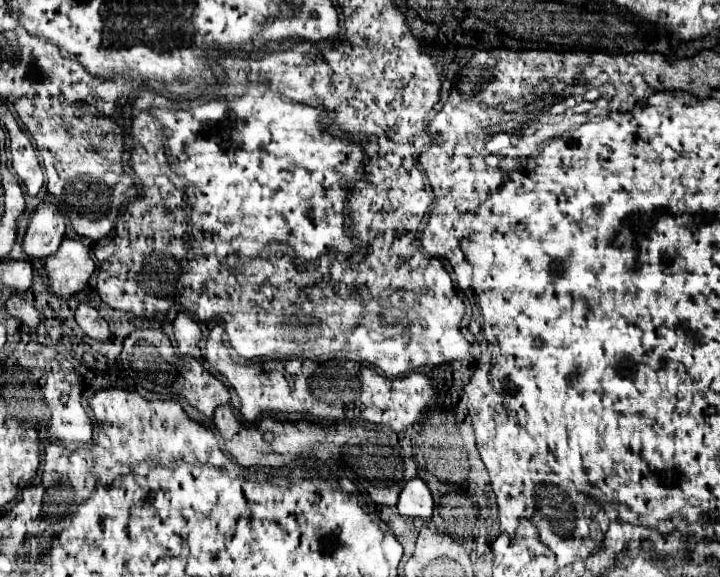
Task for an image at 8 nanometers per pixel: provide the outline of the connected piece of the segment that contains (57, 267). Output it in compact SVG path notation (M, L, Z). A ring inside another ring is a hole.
M65 238L59 254L45 262L47 288L59 298L69 300L87 286L93 270L95 262L89 256L89 248L77 238Z

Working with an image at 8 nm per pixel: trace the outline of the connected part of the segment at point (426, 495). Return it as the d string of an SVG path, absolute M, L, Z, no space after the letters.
M413 478L405 484L403 492L399 494L399 504L397 510L401 516L409 518L431 518L433 516L433 496L427 488L427 484L421 478Z

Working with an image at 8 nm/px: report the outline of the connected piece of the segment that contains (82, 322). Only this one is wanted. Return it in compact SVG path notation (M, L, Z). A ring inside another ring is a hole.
M79 304L77 312L75 312L75 320L77 324L81 326L81 330L93 338L93 340L99 340L99 342L107 342L109 336L111 336L111 330L109 330L109 324L101 318L99 310L87 306L87 304Z

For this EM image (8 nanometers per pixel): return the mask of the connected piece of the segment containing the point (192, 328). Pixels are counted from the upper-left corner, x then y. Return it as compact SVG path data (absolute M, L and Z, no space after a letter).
M179 314L177 320L173 322L173 332L177 340L177 350L181 356L187 356L191 348L195 348L201 340L201 328L189 314Z

